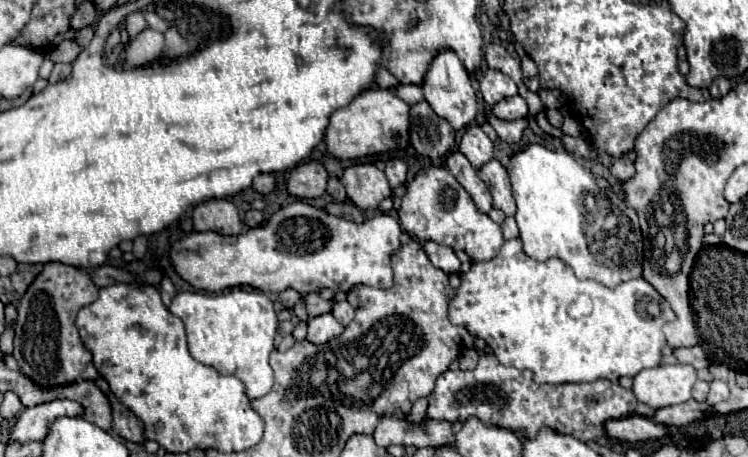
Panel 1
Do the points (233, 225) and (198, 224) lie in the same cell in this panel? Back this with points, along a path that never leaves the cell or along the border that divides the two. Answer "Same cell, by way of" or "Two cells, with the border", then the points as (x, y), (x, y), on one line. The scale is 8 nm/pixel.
Same cell, by way of (217, 215)

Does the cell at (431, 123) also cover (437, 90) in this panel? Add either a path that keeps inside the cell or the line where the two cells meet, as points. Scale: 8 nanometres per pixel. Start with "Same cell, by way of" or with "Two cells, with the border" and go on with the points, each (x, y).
Two cells, with the border (426, 101), (437, 113), (437, 116), (448, 120), (449, 124), (452, 124), (452, 127), (458, 133)

